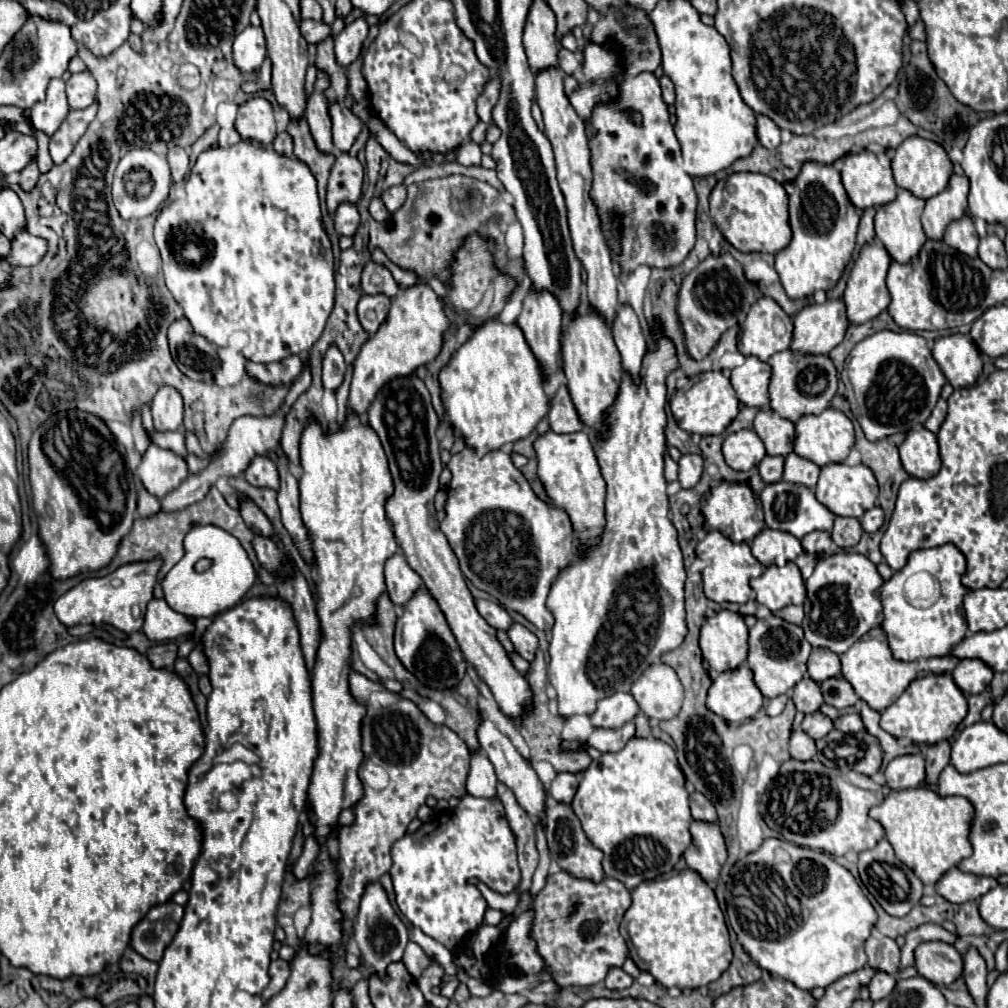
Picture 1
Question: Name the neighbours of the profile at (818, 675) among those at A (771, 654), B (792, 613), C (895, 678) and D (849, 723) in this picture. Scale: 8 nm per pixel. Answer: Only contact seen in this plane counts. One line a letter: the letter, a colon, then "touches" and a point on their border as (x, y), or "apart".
A: touches (807, 660)
B: apart
C: touches (840, 665)
D: apart

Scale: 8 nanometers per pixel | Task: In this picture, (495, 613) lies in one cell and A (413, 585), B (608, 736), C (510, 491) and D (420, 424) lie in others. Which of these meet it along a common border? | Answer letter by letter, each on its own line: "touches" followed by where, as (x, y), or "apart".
A: apart
B: apart
C: touches (502, 605)
D: touches (482, 616)

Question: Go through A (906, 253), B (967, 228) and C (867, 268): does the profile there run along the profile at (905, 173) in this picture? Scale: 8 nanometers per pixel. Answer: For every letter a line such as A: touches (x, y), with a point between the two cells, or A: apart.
A: touches (912, 194)
B: apart
C: apart

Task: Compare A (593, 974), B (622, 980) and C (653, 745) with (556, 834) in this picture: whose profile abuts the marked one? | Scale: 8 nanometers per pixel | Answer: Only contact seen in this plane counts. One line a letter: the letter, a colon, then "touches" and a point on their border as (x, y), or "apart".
A: touches (582, 878)
B: apart
C: touches (589, 839)

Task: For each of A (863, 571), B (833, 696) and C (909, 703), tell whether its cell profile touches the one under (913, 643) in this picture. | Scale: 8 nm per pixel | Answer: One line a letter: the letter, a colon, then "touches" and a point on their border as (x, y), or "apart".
A: touches (880, 603)
B: apart
C: apart

